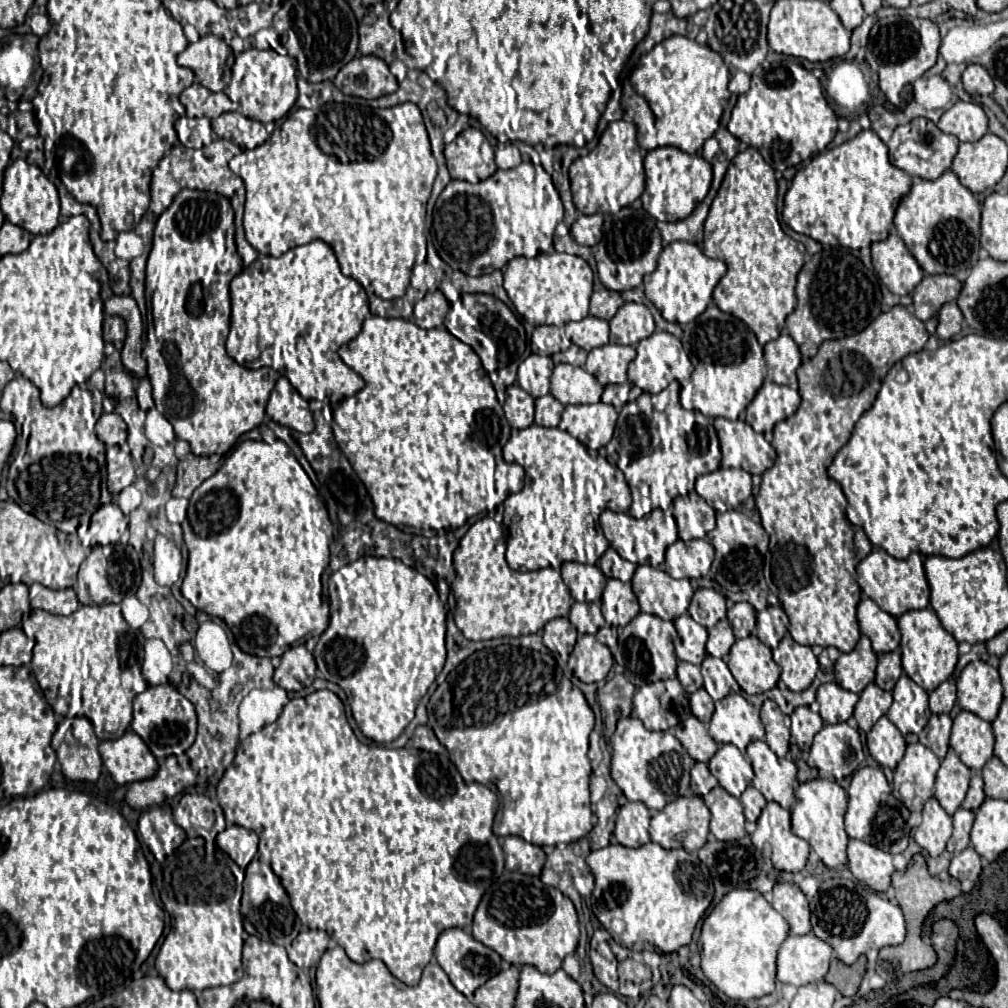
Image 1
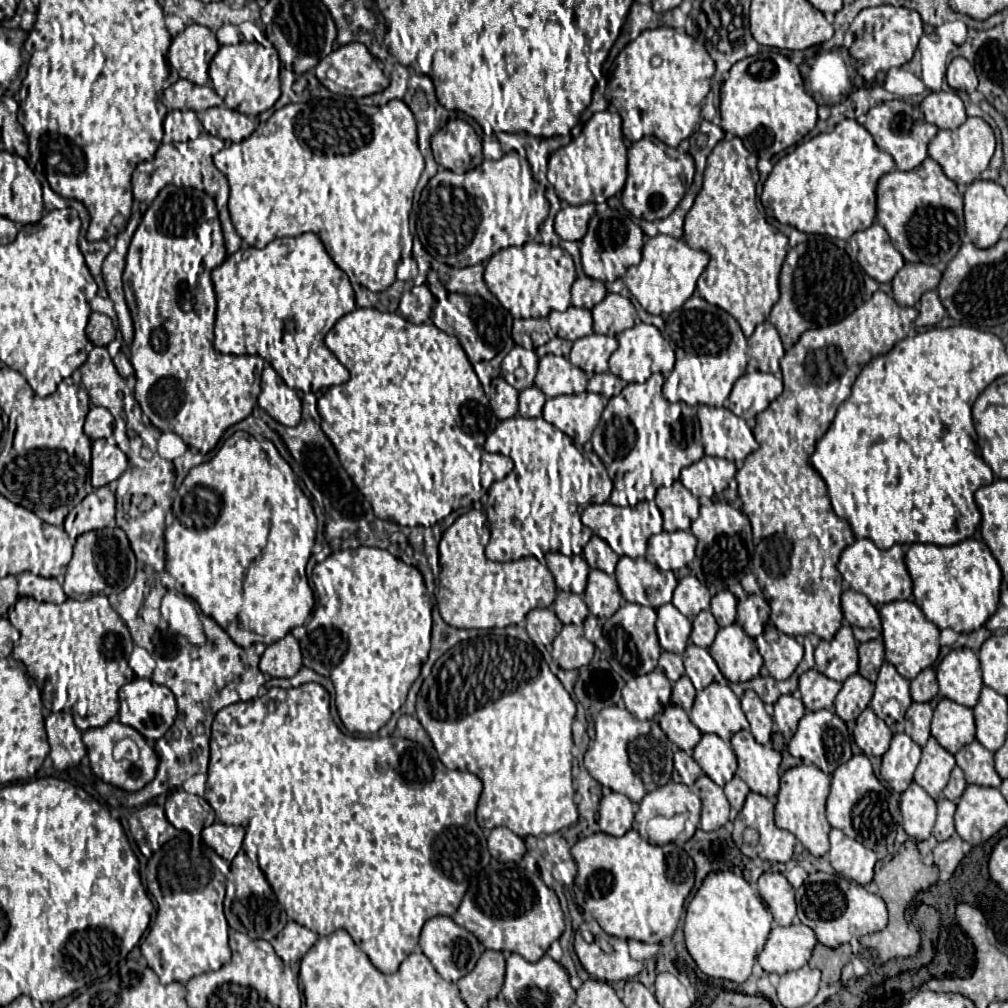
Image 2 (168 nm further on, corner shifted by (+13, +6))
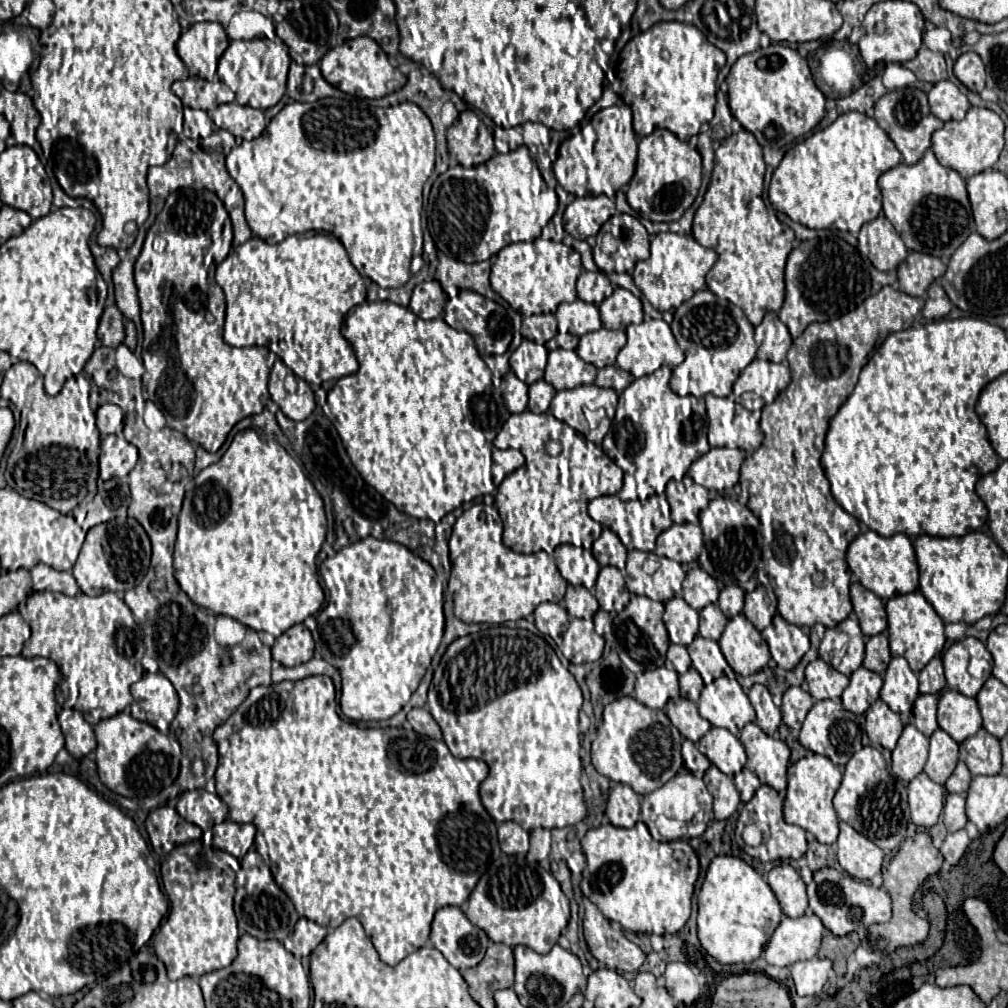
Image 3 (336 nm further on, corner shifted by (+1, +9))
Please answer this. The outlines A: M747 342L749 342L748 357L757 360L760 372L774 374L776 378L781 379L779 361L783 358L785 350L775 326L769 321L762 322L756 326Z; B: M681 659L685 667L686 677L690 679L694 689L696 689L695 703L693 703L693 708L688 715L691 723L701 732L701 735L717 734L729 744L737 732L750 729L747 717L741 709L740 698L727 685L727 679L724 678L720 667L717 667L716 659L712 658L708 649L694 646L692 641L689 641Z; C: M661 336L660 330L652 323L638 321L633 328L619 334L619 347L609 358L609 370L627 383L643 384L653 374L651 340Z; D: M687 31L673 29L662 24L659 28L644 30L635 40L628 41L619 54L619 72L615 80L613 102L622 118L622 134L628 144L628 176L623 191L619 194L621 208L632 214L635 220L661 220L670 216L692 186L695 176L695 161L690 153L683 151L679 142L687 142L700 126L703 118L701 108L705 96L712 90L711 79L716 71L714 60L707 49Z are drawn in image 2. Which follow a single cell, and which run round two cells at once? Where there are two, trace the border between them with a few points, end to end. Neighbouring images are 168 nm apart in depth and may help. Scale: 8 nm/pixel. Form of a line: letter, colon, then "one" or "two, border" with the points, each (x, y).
A: one
B: two, border (726, 685), (712, 681), (696, 693)
C: one
D: two, border (628, 144), (645, 135), (653, 135), (667, 145), (678, 149)

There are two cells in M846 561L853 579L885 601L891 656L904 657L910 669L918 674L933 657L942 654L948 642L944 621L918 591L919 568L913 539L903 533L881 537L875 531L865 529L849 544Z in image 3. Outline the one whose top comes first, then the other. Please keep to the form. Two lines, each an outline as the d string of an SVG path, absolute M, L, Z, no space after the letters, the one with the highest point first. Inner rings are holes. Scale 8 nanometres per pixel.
M865 529L849 544L846 561L853 579L884 601L919 588L919 568L913 539L903 533L881 537L875 531Z
M915 590L897 595L885 601L887 632L892 657L904 657L911 670L918 674L933 657L941 655L948 642L944 632L944 621L925 599L921 591Z

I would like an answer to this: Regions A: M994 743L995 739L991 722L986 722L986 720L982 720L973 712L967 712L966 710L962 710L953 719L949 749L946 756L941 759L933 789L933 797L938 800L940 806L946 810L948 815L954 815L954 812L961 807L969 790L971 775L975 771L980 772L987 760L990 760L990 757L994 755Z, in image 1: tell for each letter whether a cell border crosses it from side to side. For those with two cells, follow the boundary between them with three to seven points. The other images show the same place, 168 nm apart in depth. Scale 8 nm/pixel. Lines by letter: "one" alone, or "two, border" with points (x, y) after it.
A: two, border (949, 747), (961, 760), (973, 772)

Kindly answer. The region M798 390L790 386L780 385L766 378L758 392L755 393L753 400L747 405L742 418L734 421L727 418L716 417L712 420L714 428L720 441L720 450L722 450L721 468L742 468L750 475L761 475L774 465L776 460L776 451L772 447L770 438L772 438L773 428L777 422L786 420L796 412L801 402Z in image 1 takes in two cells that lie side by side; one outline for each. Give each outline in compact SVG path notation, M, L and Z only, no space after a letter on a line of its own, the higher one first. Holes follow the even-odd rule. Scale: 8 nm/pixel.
M766 378L753 400L747 405L742 419L750 424L755 432L770 439L774 425L796 412L801 402L801 396L798 393L798 390L790 386L776 384Z
M716 417L712 423L716 428L717 439L720 441L720 450L722 450L721 468L742 468L750 475L761 475L774 465L777 454L772 443L763 434L755 432L745 420L739 418L732 421L727 418Z

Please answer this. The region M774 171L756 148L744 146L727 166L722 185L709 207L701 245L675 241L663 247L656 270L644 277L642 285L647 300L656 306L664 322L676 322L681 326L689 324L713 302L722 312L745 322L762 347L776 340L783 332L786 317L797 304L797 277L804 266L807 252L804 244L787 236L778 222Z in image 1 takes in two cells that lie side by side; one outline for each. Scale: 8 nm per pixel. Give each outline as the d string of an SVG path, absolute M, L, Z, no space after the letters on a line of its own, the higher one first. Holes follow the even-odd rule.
M744 146L736 153L736 157L727 166L722 185L709 207L708 218L704 222L704 241L701 243L706 256L722 260L727 265L726 274L714 287L712 302L722 312L745 322L762 347L767 342L776 340L785 329L786 317L794 311L797 304L797 277L807 258L804 244L787 236L778 222L777 179L774 171L756 148Z
M675 241L663 247L656 270L644 277L644 294L659 310L664 322L683 326L698 318L711 304L714 287L726 271L726 263L706 256L701 245Z

